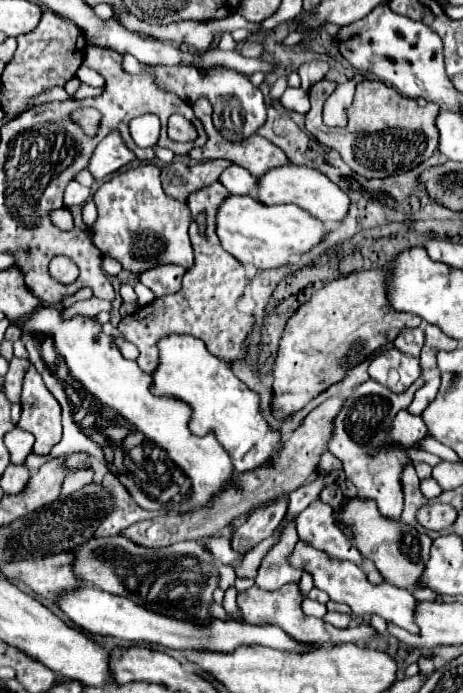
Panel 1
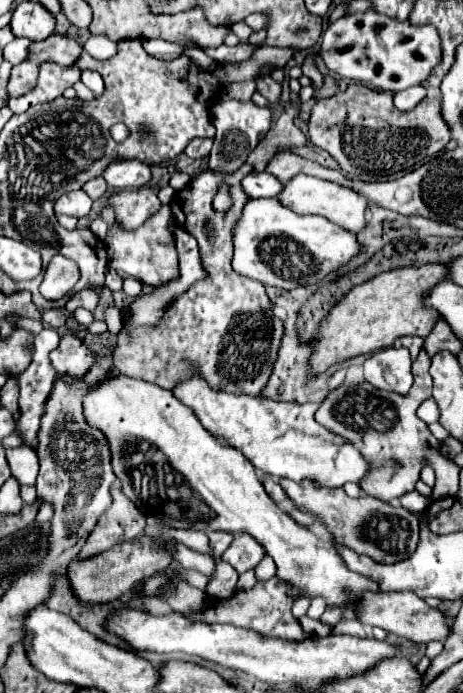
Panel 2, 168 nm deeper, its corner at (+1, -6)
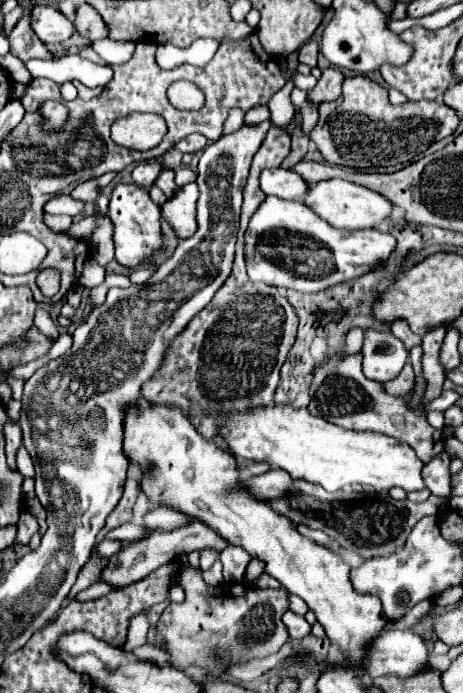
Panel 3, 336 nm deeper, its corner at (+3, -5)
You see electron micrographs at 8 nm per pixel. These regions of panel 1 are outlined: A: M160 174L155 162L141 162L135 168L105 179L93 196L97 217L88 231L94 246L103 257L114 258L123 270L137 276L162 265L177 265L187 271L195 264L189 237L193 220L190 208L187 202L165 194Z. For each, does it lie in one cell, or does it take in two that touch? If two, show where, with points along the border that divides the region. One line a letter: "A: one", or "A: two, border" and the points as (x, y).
A: one

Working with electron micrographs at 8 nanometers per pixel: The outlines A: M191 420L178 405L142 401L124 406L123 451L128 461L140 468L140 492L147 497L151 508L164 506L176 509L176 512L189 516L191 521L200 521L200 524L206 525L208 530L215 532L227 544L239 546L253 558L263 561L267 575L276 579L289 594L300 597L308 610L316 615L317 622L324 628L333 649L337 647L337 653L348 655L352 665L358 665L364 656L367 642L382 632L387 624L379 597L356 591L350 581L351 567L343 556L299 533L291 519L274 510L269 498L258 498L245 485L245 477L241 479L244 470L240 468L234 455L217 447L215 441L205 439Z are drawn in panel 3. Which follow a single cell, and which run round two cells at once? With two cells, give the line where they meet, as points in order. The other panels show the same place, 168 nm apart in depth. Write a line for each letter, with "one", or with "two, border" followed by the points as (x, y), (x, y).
A: one

